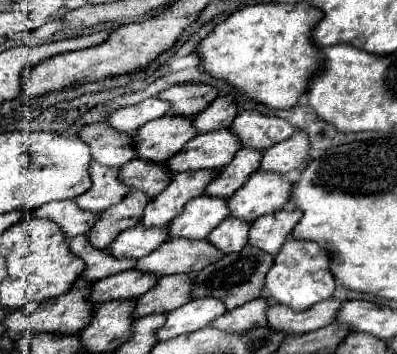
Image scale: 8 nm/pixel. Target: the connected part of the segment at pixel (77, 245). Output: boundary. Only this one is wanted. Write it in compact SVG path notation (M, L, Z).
M88 236L72 238L70 250L86 262L84 278L90 282L102 280L106 276L112 276L112 274L118 274L118 272L124 272L124 270L130 270L136 266L136 260L132 260L132 258L116 258L110 254L110 250L94 248L88 242Z

